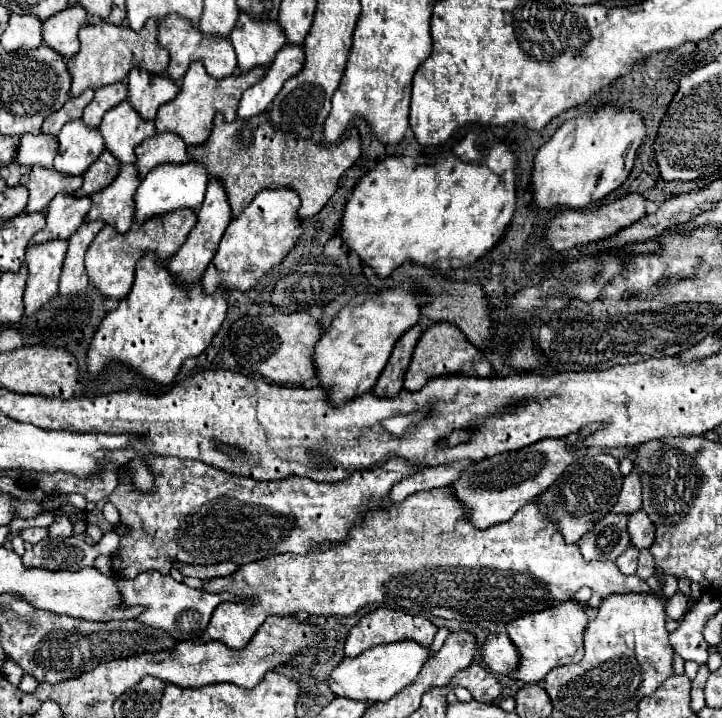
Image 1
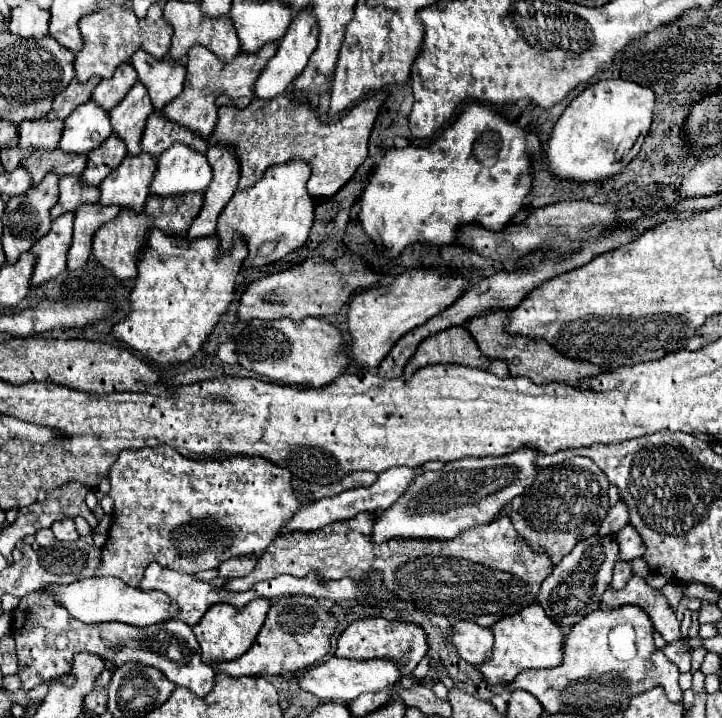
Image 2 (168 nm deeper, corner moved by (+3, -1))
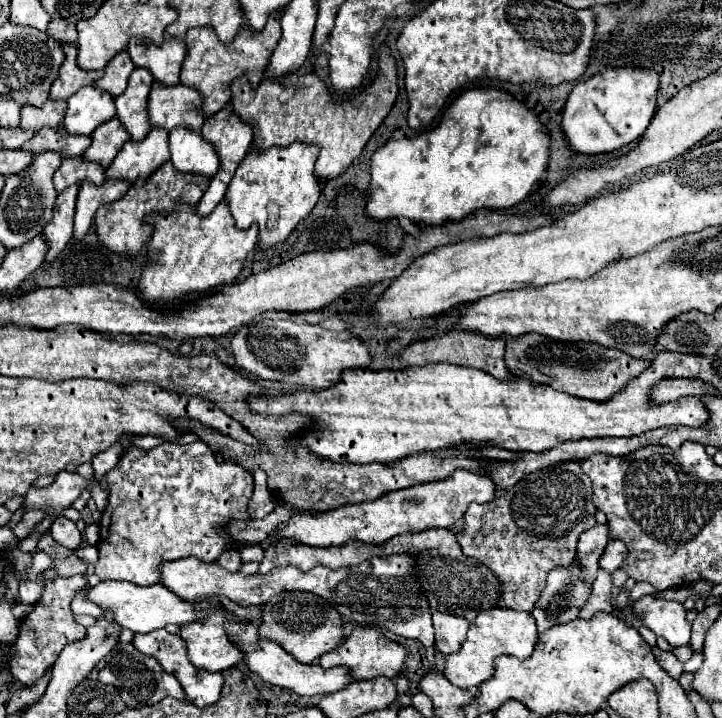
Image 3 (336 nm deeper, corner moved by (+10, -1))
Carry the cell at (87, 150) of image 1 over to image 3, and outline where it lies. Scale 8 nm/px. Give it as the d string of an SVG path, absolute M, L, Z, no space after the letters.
M94 85L82 87L68 99L64 127L74 135L92 135L92 131L116 115L114 97Z

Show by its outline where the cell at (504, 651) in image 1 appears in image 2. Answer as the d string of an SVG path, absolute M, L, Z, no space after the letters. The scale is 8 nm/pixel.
M459 621L453 625L453 645L457 647L459 655L473 665L479 665L489 659L493 651L493 633L491 629L479 627L477 623Z

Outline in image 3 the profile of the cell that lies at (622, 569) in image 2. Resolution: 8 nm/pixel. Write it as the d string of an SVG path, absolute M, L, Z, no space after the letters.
M604 569L598 571L598 577L594 581L594 591L590 593L590 599L586 601L586 607L582 607L580 619L592 619L596 613L614 613L612 607L612 579L610 573Z

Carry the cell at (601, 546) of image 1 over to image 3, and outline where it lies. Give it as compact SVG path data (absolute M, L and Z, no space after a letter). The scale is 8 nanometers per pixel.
M576 563L550 571L542 597L532 611L538 631L544 633L554 625L576 619L580 607L588 601L590 591L592 587L584 583L582 569Z

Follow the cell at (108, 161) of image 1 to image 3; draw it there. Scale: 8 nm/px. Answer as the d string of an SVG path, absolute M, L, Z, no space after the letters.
M118 117L102 123L102 127L94 129L92 135L92 145L86 149L84 159L86 161L98 161L104 167L108 167L116 153L120 151L120 147L130 139L130 133L122 127L122 123L118 121Z

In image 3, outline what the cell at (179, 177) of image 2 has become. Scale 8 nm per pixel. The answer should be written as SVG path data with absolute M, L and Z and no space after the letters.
M176 127L170 131L170 161L182 173L202 173L212 177L218 171L218 153L196 131Z

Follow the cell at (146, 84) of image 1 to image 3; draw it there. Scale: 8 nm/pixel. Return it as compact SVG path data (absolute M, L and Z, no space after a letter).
M130 39L128 53L136 67L148 69L156 81L176 85L180 81L180 67L186 57L186 45L180 39L166 39L164 43L146 43L144 39Z

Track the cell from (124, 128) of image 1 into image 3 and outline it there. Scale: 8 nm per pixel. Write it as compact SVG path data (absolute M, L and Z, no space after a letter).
M138 67L130 75L126 91L116 97L116 117L122 121L134 141L142 141L150 131L150 123L146 123L146 103L152 83L154 77L146 69Z

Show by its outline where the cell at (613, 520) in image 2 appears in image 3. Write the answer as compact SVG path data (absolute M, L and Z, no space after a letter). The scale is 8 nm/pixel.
M596 525L580 535L576 563L582 563L582 571L586 571L586 579L594 583L594 575L598 571L598 559L608 543L608 525Z

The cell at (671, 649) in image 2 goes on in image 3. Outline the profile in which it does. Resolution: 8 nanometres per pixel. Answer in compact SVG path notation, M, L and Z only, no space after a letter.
M652 647L652 653L654 653L658 665L660 665L660 667L670 675L670 677L680 679L680 675L682 675L682 663L680 663L680 661L670 653L670 651L660 651L660 649Z

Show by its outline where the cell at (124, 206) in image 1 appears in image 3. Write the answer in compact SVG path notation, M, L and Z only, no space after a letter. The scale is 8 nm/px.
M154 129L140 143L126 141L114 163L108 167L106 179L128 179L134 183L138 177L148 177L170 159L166 139L168 131Z

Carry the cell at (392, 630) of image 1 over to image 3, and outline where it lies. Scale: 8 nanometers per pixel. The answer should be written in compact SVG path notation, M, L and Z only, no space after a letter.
M356 627L352 631L352 635L338 649L322 655L318 663L326 669L336 667L336 665L344 665L344 667L348 667L354 681L368 681L368 679L374 679L374 677L380 677L380 675L388 677L388 679L396 677L400 673L406 657L408 657L408 651L402 645L398 645L390 639L384 639L384 635L378 633L376 629Z

